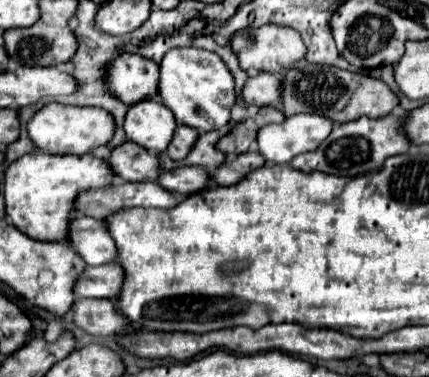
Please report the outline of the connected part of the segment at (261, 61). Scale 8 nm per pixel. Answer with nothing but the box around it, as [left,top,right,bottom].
[231,24,307,76]

